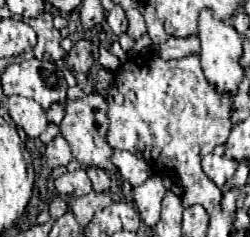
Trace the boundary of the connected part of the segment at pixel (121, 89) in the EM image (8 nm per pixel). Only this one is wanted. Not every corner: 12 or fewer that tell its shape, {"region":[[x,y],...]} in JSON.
{"region":[[198,56],[130,58],[106,96],[110,146],[170,168],[182,206],[222,200],[200,160],[230,98]]}

